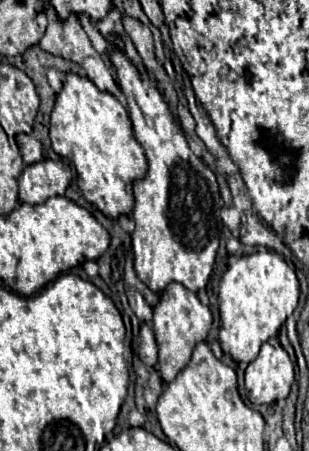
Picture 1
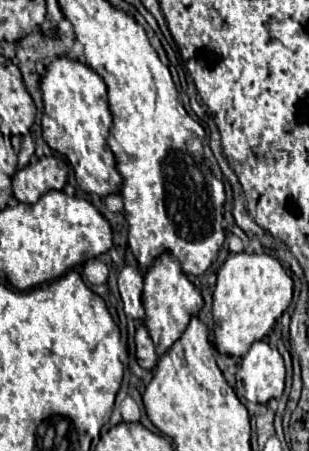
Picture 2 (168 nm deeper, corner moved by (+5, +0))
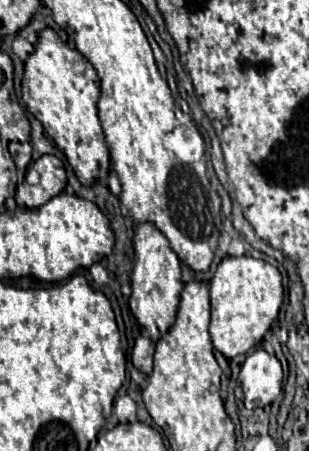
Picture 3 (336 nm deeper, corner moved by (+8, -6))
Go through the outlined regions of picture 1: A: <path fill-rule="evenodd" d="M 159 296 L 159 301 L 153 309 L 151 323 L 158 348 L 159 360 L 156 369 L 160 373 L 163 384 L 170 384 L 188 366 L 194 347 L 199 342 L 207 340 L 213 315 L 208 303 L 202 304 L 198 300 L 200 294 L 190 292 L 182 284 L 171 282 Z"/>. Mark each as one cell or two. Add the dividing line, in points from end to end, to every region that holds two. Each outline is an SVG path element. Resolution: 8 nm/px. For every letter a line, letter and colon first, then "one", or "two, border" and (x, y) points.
A: one

